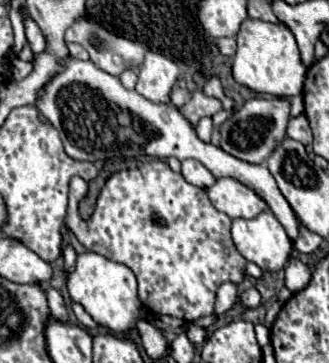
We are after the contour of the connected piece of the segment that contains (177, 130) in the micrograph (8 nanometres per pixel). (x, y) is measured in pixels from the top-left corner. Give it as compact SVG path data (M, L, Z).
M66 57L62 61L64 69L56 73L36 97L34 107L58 129L60 139L64 143L66 153L78 161L102 161L102 159L116 159L116 157L176 157L196 159L200 161L216 179L220 177L234 177L246 187L250 187L258 197L266 201L270 211L276 219L284 225L286 233L294 239L300 229L300 221L292 207L288 205L286 197L280 193L274 177L266 169L266 163L252 165L240 161L220 147L212 143L204 143L192 123L172 105L166 103L152 103L136 91L128 91L122 87L120 79L98 69L92 61L80 61L74 57Z

